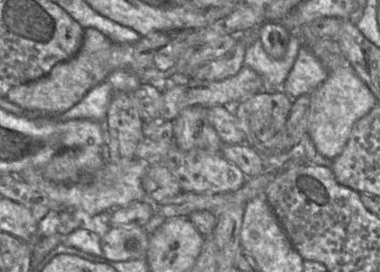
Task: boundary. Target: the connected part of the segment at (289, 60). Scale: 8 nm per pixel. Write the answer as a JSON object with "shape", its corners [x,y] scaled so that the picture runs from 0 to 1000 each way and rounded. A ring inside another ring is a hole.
{"shape":[[[766,129],[747,206],[721,217],[700,195],[687,147],[674,140],[647,184],[642,235],[689,279],[700,313],[697,331],[742,331],[789,176],[789,140]]]}

